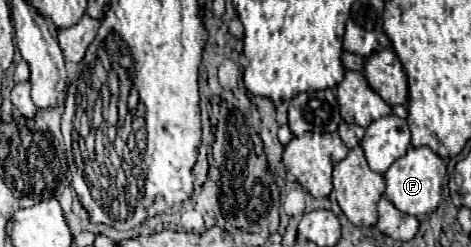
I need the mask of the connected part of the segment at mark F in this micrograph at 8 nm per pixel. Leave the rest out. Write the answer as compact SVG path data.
M410 147L410 151L406 151L406 155L398 161L394 161L390 165L390 169L384 173L386 179L386 199L390 199L390 203L412 217L422 217L422 215L430 215L436 211L440 199L442 199L442 183L446 177L446 165L444 161L428 147Z

